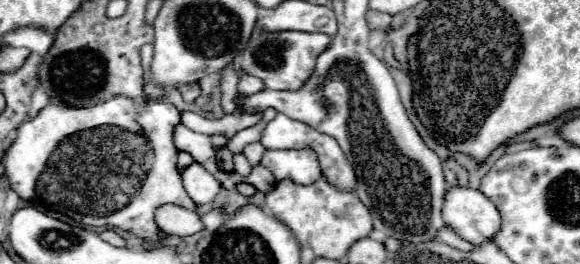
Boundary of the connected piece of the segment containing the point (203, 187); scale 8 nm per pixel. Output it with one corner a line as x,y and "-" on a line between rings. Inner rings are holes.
194,162
192,166
188,166
182,172
182,182
184,182
184,188
186,188
188,196
198,206
214,202
216,194
220,192
220,182
212,174
208,174
204,170
204,166
200,166
198,162

